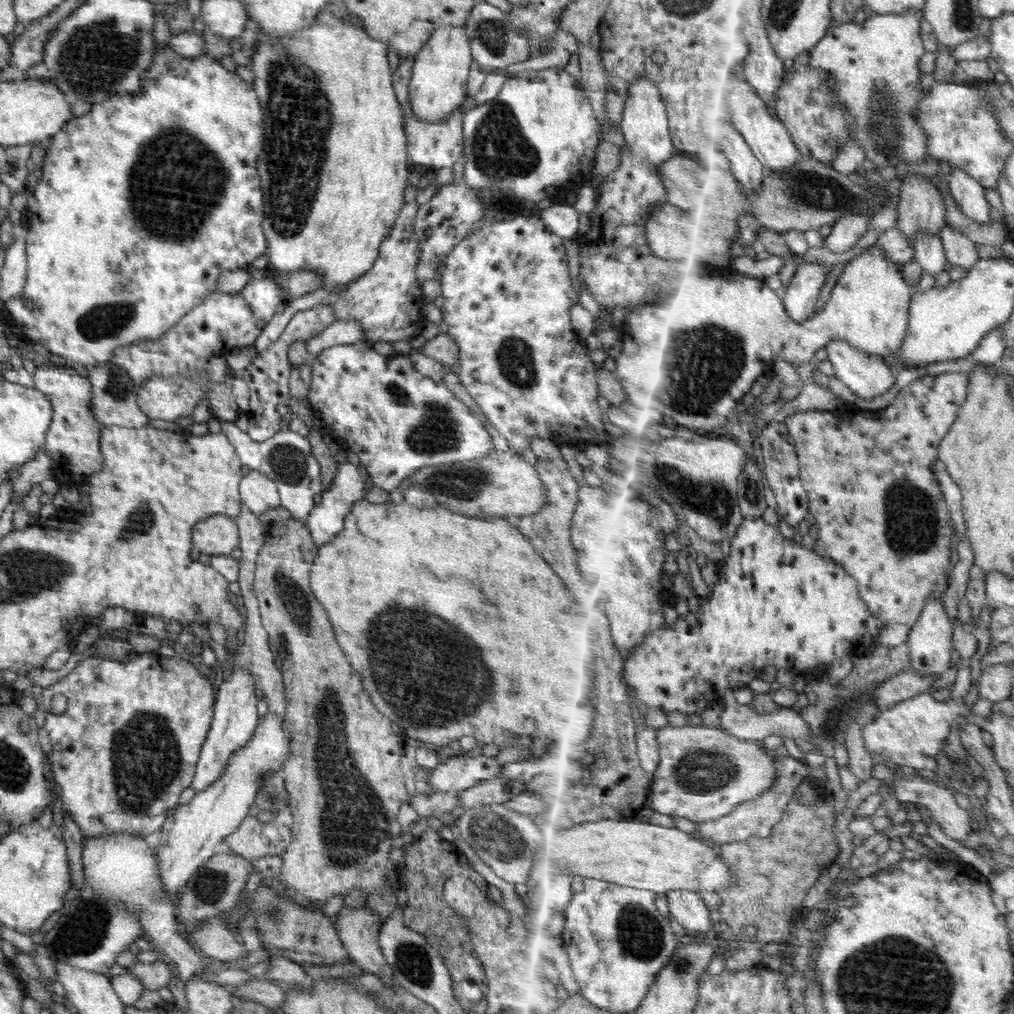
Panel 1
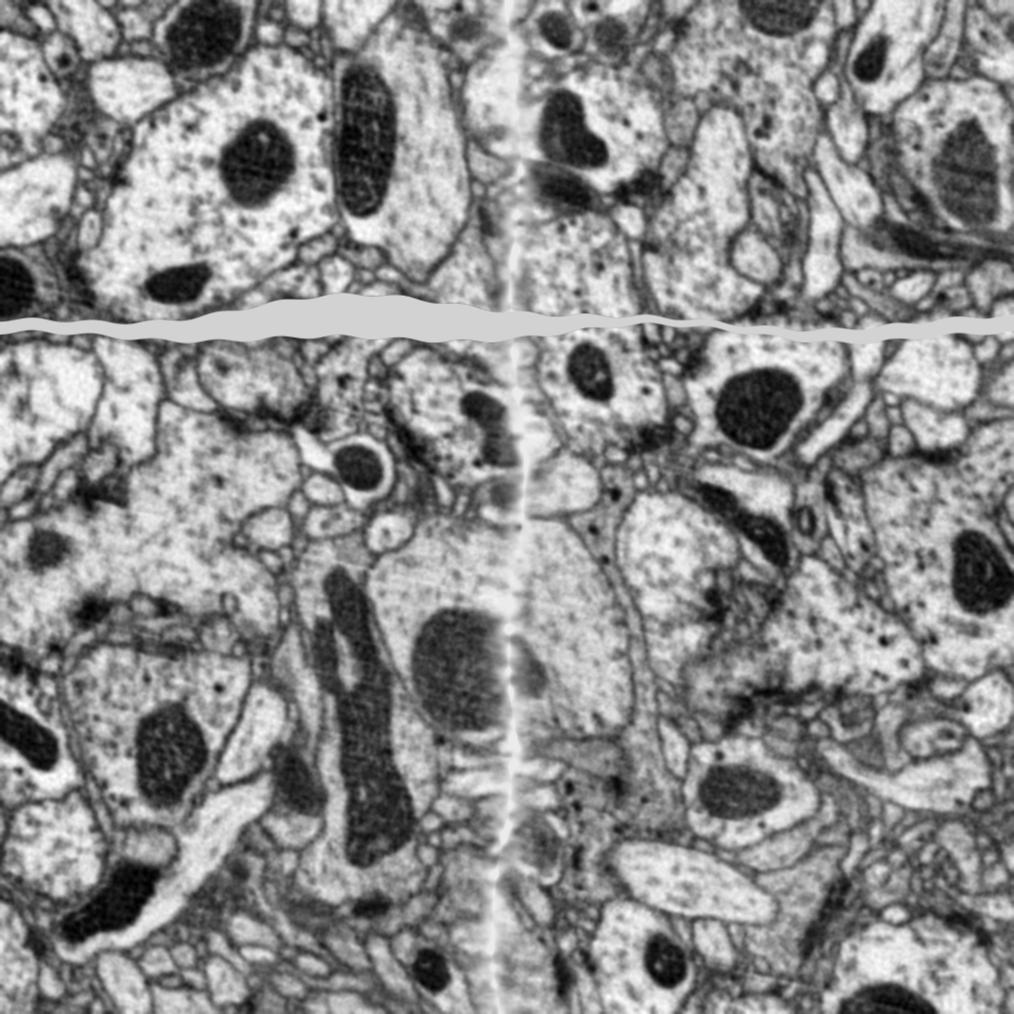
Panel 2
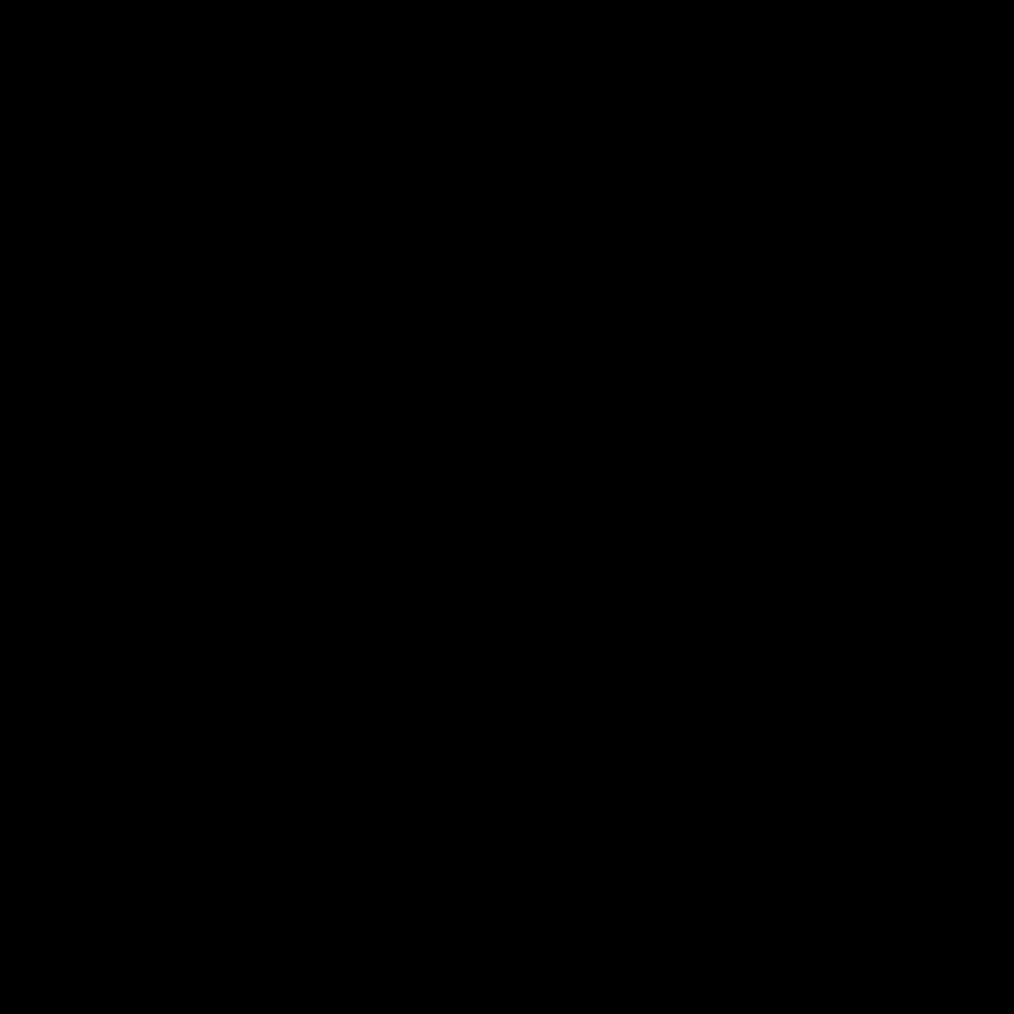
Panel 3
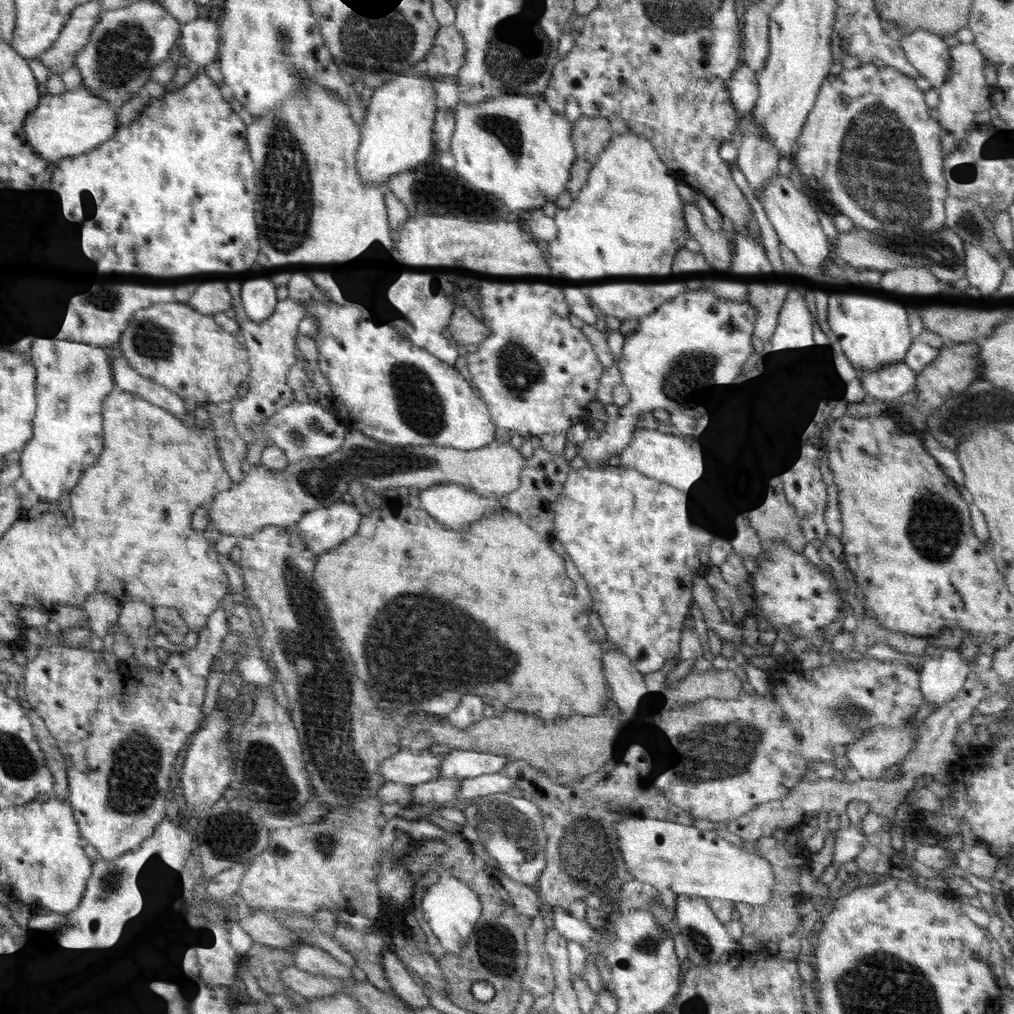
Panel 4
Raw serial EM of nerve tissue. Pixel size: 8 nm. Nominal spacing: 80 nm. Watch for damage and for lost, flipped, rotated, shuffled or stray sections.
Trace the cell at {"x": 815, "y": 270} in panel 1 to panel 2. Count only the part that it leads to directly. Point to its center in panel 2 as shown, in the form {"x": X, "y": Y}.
{"x": 866, "y": 352}

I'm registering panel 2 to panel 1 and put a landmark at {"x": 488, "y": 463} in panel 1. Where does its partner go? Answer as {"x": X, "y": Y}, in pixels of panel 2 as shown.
{"x": 560, "y": 462}

